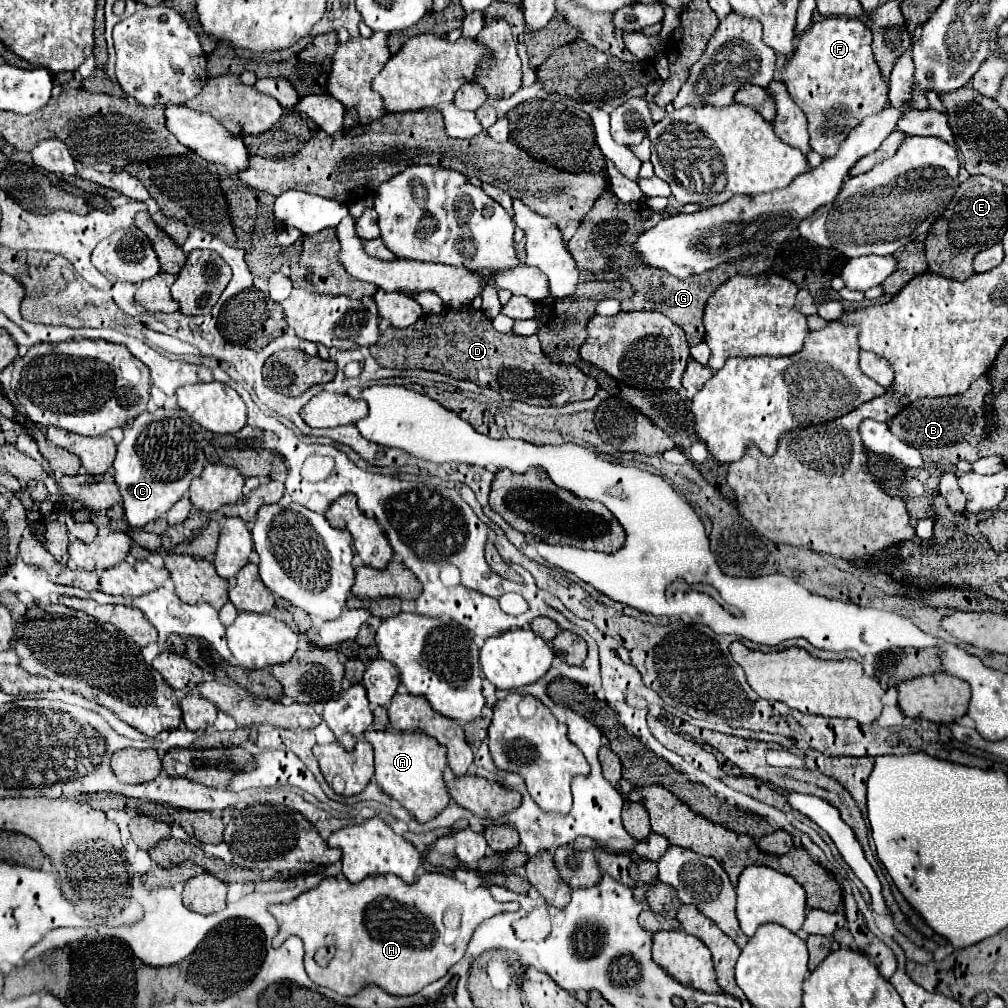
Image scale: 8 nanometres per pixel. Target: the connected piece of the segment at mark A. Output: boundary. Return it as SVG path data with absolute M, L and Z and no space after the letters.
M366 730L364 738L374 746L374 766L376 782L380 788L398 800L418 822L428 822L450 802L446 784L442 780L442 770L446 766L446 746L426 732L394 732L394 730Z

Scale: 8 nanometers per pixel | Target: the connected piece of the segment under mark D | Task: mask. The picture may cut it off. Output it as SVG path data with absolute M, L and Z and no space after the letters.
M446 306L440 314L424 314L408 328L390 326L370 352L386 368L424 368L450 374L456 380L470 380L480 388L492 388L506 400L520 400L534 406L564 406L568 402L588 400L598 390L596 380L574 364L552 362L542 352L536 334L500 334L494 330L492 320L472 306Z

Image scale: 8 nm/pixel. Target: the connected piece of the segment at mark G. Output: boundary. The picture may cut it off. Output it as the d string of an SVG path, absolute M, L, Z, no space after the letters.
M608 192L596 202L596 206L592 208L592 214L588 218L584 218L584 222L580 224L576 234L570 238L568 250L574 256L574 260L576 260L576 256L584 258L582 262L576 262L576 266L580 270L588 270L594 274L612 270L612 272L620 274L620 278L624 278L632 284L634 296L620 302L622 310L660 310L672 322L682 326L682 330L686 332L688 344L694 346L694 344L700 344L704 340L702 314L704 314L706 300L714 294L714 290L722 282L726 282L728 278L732 278L736 274L760 276L760 274L768 272L772 262L774 262L776 250L772 246L768 246L768 250L764 250L764 252L746 256L746 258L736 260L736 262L724 262L724 264L720 264L720 266L716 266L704 274L698 274L692 278L676 278L676 276L668 274L666 270L646 266L644 260L640 258L640 254L636 252L638 236L644 234L646 228L654 228L660 220L662 220L662 214L650 210L644 202L624 204L612 192Z

